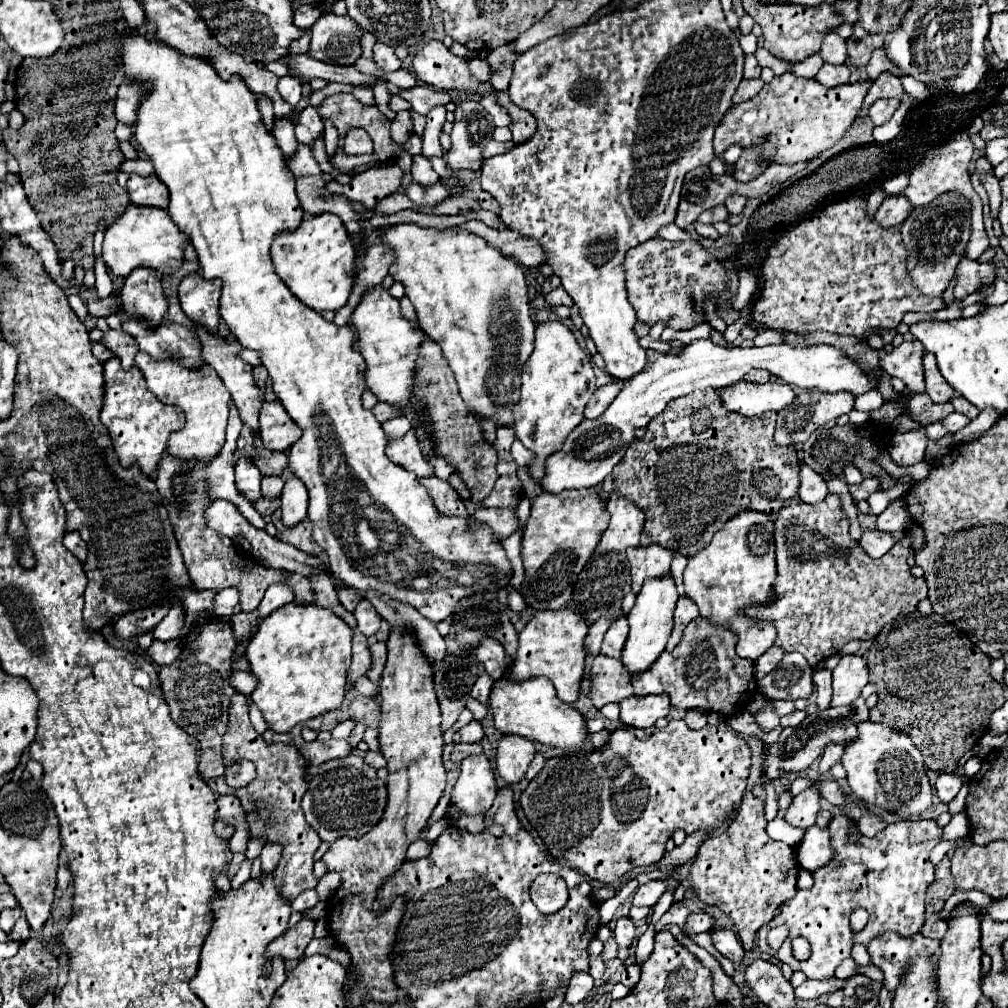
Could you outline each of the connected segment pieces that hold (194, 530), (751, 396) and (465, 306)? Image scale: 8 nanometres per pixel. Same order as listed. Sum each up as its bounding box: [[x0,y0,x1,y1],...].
[[155,454,311,612],[719,380,795,416],[383,224,535,428]]

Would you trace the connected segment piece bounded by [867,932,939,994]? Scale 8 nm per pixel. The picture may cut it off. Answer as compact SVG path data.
M887 932L883 936L877 936L867 950L871 964L875 964L885 974L885 988L893 994L901 984L909 962L921 954L935 954L939 950L939 940L927 938L923 934L903 938Z

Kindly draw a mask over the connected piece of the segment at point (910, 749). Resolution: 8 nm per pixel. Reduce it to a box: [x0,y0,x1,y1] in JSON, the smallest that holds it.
[841,722,933,816]

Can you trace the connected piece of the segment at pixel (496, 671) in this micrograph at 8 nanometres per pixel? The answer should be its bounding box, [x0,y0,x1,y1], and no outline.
[477,638,509,680]

